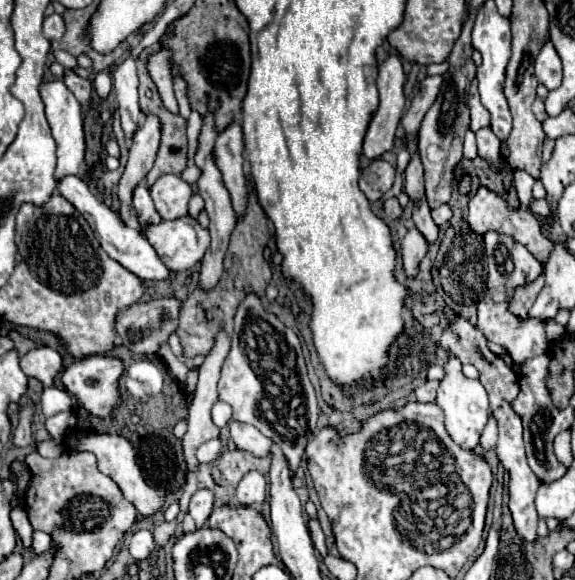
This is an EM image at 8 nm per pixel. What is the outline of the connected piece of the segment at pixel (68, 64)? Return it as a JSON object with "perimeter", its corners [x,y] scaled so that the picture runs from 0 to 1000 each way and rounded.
{"perimeter":[[[99,84],[92,90],[92,93],[97,105],[110,112],[111,117],[129,119],[136,116],[134,102],[118,90]]]}

